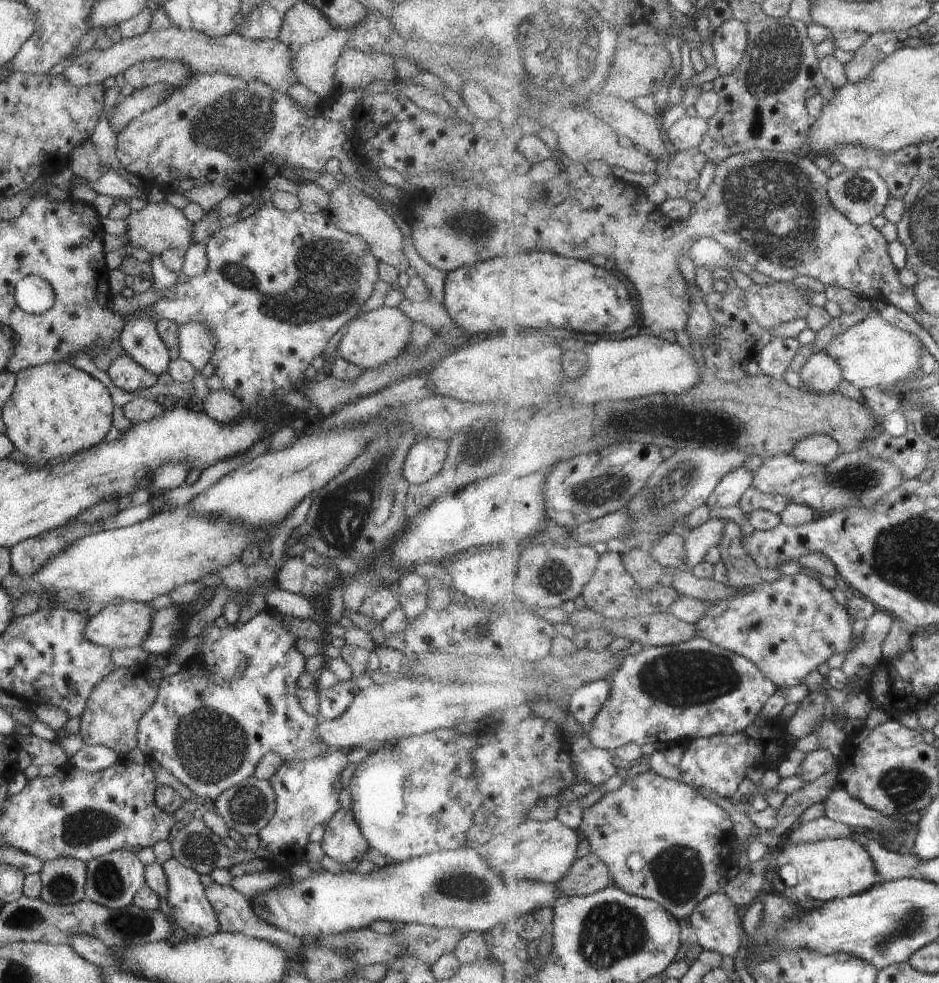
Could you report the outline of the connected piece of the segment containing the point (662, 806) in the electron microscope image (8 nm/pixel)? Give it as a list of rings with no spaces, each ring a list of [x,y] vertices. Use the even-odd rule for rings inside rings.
[[[653,769],[639,774],[636,777],[623,780],[623,785],[616,791],[609,791],[603,795],[603,797],[595,803],[592,807],[584,809],[584,819],[577,830],[580,841],[586,839],[590,853],[599,857],[599,860],[603,864],[609,867],[611,876],[613,877],[614,884],[620,887],[621,890],[628,891],[629,894],[637,895],[646,899],[653,899],[655,902],[661,903],[677,920],[682,922],[688,922],[690,916],[695,912],[697,905],[700,904],[701,900],[705,900],[709,895],[713,893],[723,893],[724,888],[730,881],[729,869],[733,868],[733,862],[730,860],[730,855],[733,853],[733,840],[736,838],[734,833],[734,822],[731,820],[729,813],[725,812],[721,806],[711,802],[702,796],[701,793],[697,792],[693,787],[689,785],[681,784],[674,779],[665,778],[659,776]],[[638,853],[645,860],[645,866],[639,871],[633,871],[627,866],[627,858],[631,854]]]

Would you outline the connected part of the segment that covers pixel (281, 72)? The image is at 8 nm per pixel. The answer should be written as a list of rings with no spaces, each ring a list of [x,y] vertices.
[[[175,26],[159,30],[148,28],[137,36],[120,39],[106,49],[99,50],[94,47],[86,52],[83,51],[69,60],[61,74],[74,87],[99,84],[108,76],[115,77],[132,64],[147,59],[179,59],[190,68],[192,74],[221,71],[246,81],[258,80],[281,93],[286,92],[291,84],[297,82],[296,74],[290,68],[292,54],[288,45],[279,40],[247,39],[235,32],[212,39],[203,33],[191,29],[181,30]]]

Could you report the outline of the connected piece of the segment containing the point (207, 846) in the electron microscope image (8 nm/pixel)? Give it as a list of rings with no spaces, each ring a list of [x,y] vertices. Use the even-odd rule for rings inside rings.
[[[193,817],[187,824],[179,824],[171,836],[167,838],[172,850],[172,856],[183,866],[193,869],[198,875],[207,874],[213,868],[225,868],[228,870],[231,864],[245,862],[249,859],[256,858],[252,851],[243,849],[229,850],[225,847],[220,838],[200,819]]]

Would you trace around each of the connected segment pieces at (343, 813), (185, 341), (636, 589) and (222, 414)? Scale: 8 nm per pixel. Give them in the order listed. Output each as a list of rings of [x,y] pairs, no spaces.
[[[339,807],[323,826],[324,831],[319,844],[325,856],[341,862],[343,866],[355,865],[362,860],[363,854],[369,848],[354,821],[351,809]]]
[[[187,321],[178,325],[178,357],[189,362],[195,370],[201,370],[210,362],[216,338],[210,328],[199,321]]]
[[[606,551],[600,555],[596,573],[584,588],[582,598],[586,607],[608,619],[630,619],[653,613],[667,613],[669,607],[679,598],[680,592],[673,586],[657,586],[646,591],[625,568],[623,554]]]
[[[225,389],[209,391],[203,402],[204,412],[212,420],[215,419],[220,423],[228,423],[239,418],[244,412],[243,404],[240,400]]]

